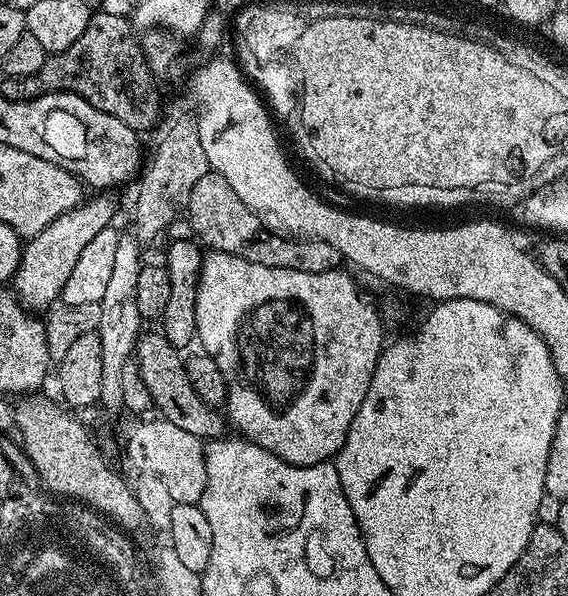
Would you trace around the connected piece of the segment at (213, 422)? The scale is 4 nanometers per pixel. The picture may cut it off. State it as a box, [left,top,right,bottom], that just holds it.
[133,333,224,441]

